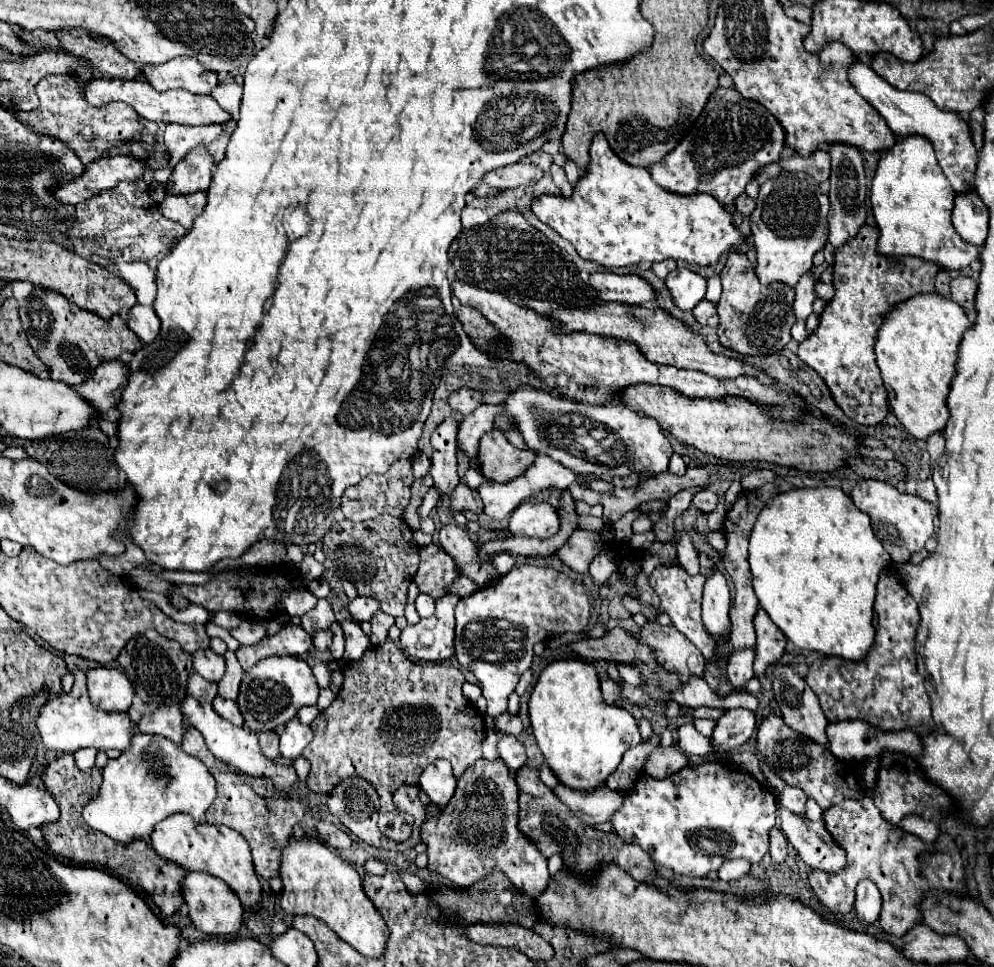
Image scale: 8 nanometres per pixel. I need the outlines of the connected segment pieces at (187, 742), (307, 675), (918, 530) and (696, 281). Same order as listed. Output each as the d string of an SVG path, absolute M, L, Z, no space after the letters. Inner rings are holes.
M186 727L182 749L198 757L216 779L218 797L208 807L206 823L228 825L230 829L244 835L244 839L250 843L250 849L252 849L256 875L262 879L278 877L280 853L284 849L284 843L288 843L288 837L292 835L292 827L304 817L304 805L294 797L272 797L272 799L260 797L248 783L244 783L244 779L234 769L230 769L226 763L222 763L220 759L212 755L212 751L204 743L204 737L194 727Z
M268 657L264 661L258 661L254 669L246 669L240 693L238 693L238 707L244 717L244 727L250 731L272 731L276 725L288 723L300 707L304 705L316 705L318 699L318 685L314 681L312 669L306 661L298 657Z
M858 481L852 489L852 501L854 505L864 511L870 517L872 529L884 549L890 553L892 561L908 561L908 557L914 551L924 549L926 541L934 537L936 525L934 519L938 515L936 507L918 495L910 495L904 491L898 491L896 487L882 483L882 481Z
M682 267L682 269L674 269L666 277L666 287L670 291L674 305L682 311L688 311L688 309L694 309L702 301L706 293L706 279Z

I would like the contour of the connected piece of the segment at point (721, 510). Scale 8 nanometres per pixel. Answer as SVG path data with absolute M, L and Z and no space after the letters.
M721 497L718 500L716 509L710 512L707 516L707 524L710 526L710 530L717 530L720 526L720 523L723 522L725 515L725 497Z

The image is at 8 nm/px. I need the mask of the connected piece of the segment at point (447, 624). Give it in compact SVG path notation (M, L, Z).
M456 595L436 599L436 611L418 625L408 625L400 635L406 655L426 661L446 661L454 657L454 607Z

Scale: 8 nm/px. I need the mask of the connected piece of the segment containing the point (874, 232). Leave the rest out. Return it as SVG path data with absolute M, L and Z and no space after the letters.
M864 225L854 239L844 243L844 247L836 249L834 253L834 287L836 295L826 303L824 313L820 315L820 325L816 331L810 333L806 341L798 347L798 357L802 363L806 363L810 369L814 369L826 383L832 399L836 405L856 423L860 425L880 425L884 423L890 405L888 405L888 391L884 389L878 365L876 365L876 353L874 343L878 337L878 329L882 327L886 315L898 305L904 303L916 295L934 293L934 279L938 275L938 269L930 261L922 261L916 257L884 257L876 253L876 241L878 241L878 229Z

